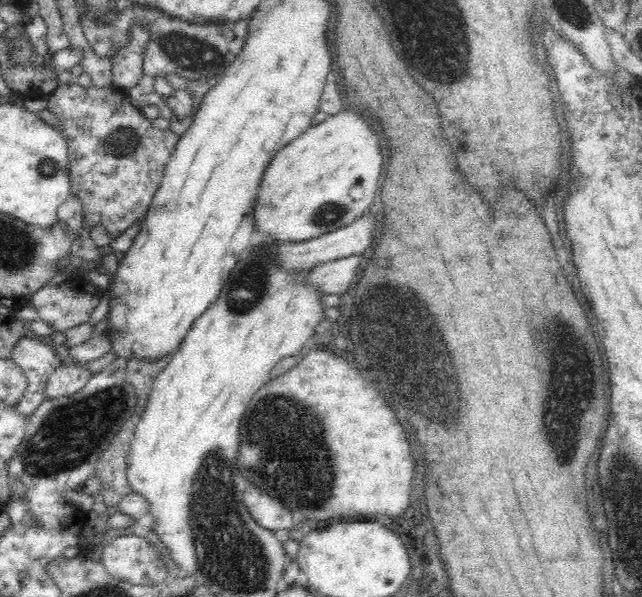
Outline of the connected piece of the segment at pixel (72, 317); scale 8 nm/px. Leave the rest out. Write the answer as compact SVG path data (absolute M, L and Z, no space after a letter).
M75 277L58 285L46 285L34 292L30 302L35 306L38 318L53 326L56 331L66 332L80 323L90 321L90 316L100 299L106 295L106 289L86 282L84 278Z

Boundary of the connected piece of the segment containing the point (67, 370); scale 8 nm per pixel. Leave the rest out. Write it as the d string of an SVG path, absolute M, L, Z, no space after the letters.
M60 365L44 388L44 399L68 396L78 392L93 376L93 372L79 365Z

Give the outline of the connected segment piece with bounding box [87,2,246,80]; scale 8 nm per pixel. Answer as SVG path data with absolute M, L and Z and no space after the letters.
M134 2L129 7L111 14L108 22L109 34L104 32L104 23L98 22L98 28L94 32L96 40L87 40L92 50L102 58L110 57L114 46L123 47L127 43L131 24L144 23L148 27L148 48L151 53L144 56L143 68L152 78L170 73L190 80L202 76L223 76L226 67L232 64L240 52L246 38L246 19L219 25L188 23L178 17L172 18L164 11L160 12L160 9L144 7Z

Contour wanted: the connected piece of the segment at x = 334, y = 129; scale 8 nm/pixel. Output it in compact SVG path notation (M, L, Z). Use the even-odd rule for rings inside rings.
M342 110L336 116L330 115L324 122L308 128L301 136L289 142L268 164L262 174L258 196L254 200L254 221L257 237L272 242L302 242L328 234L337 228L348 226L360 218L374 200L382 174L380 140L364 116ZM350 190L358 190L352 196Z

